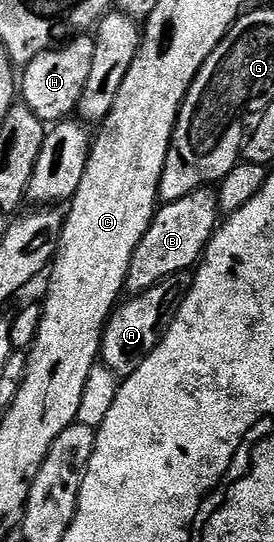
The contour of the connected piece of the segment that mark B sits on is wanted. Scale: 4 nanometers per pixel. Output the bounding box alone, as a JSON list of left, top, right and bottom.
[126,187,218,295]

